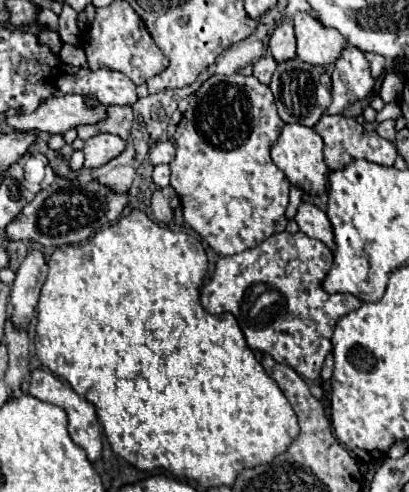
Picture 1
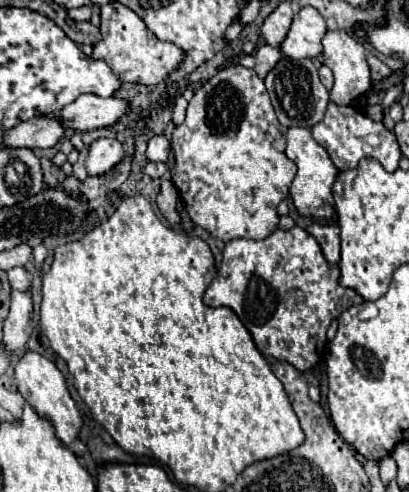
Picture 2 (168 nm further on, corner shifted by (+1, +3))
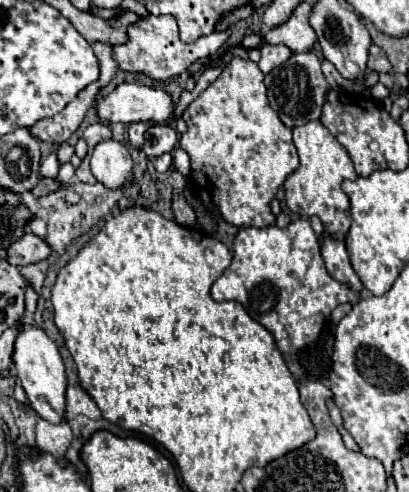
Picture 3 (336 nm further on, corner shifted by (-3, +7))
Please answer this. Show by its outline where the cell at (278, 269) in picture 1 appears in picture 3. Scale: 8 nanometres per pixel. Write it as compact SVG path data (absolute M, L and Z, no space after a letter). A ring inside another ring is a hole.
M293 220L289 226L279 228L279 226L267 226L267 228L241 228L233 242L233 262L231 266L215 280L211 288L211 296L217 302L223 300L235 300L243 304L247 314L263 324L273 336L283 354L295 354L303 346L313 344L329 314L335 310L335 306L343 302L357 304L359 294L353 292L347 284L341 284L329 276L325 270L323 258L321 258L321 246L317 242L317 236L309 224L309 220Z

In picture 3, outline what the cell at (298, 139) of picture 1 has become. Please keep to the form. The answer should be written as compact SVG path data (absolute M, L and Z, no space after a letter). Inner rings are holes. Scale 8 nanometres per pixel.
M311 120L303 126L293 128L293 144L299 152L301 164L291 176L287 176L283 184L287 208L295 214L319 216L327 234L333 240L345 240L351 226L351 210L349 210L349 198L343 192L341 184L343 180L357 178L349 152L335 140L335 136L331 136L331 132L327 132L321 120Z

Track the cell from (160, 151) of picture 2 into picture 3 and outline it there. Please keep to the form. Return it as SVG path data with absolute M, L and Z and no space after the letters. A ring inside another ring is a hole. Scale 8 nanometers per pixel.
M157 124L157 126L151 126L145 130L143 152L149 158L171 152L175 148L175 144L177 144L177 132L169 124Z

